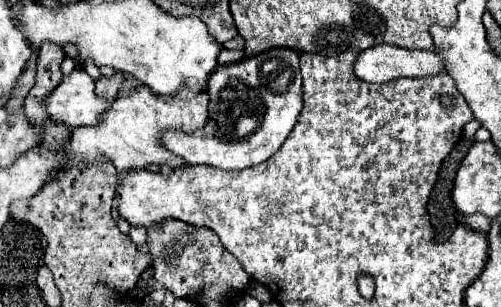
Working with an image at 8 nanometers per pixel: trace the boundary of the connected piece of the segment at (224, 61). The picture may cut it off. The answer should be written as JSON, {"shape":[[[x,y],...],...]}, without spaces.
{"shape":[[[222,49],[222,53],[218,55],[218,63],[220,65],[228,65],[228,63],[236,63],[236,61],[242,61],[244,59],[244,51],[228,51],[228,49]]]}

